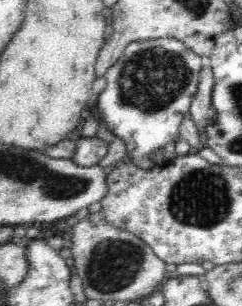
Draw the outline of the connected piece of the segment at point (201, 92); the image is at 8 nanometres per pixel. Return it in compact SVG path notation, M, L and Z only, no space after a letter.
M209 63L203 66L199 81L201 82L199 82L198 90L191 100L189 112L191 113L191 117L193 117L197 129L203 134L205 128L208 125L213 124L216 118L215 108L213 108L211 98L215 82L212 67Z

